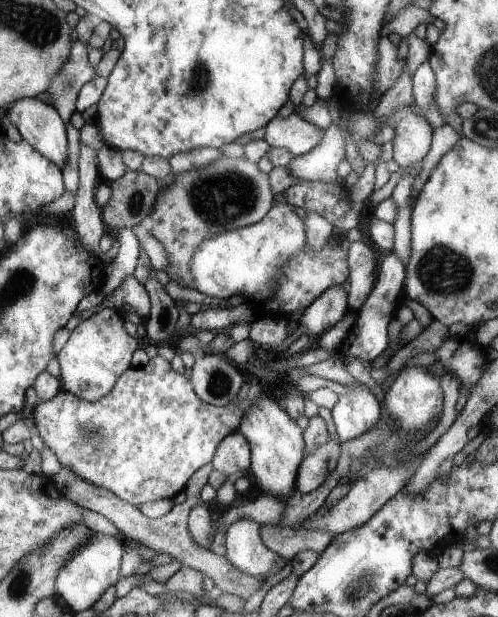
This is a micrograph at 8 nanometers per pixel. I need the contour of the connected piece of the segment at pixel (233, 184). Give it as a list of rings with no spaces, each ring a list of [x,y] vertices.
[[[223,156],[207,167],[166,181],[168,186],[159,195],[149,215],[153,222],[150,234],[163,244],[167,252],[169,265],[165,272],[171,281],[195,289],[191,263],[203,238],[260,222],[275,204],[275,194],[268,175],[260,172],[258,165],[248,162],[245,156],[237,159]]]

